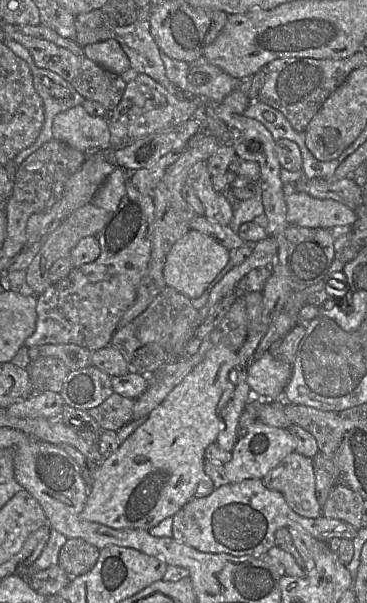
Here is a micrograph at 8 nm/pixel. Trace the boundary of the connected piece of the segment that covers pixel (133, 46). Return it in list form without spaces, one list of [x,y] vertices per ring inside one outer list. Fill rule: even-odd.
[[[149,20],[113,29],[113,36],[138,73],[146,74],[164,86],[171,94],[182,97],[183,93],[166,76],[161,50],[150,32]]]

